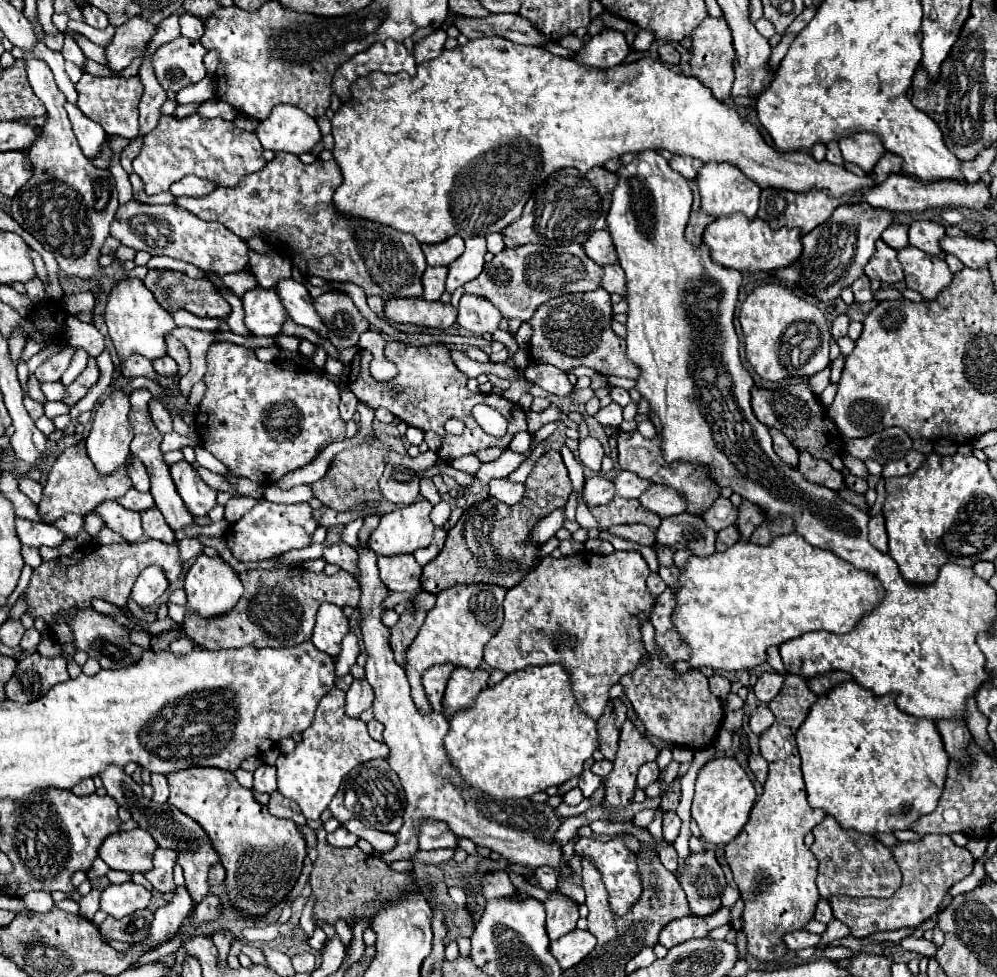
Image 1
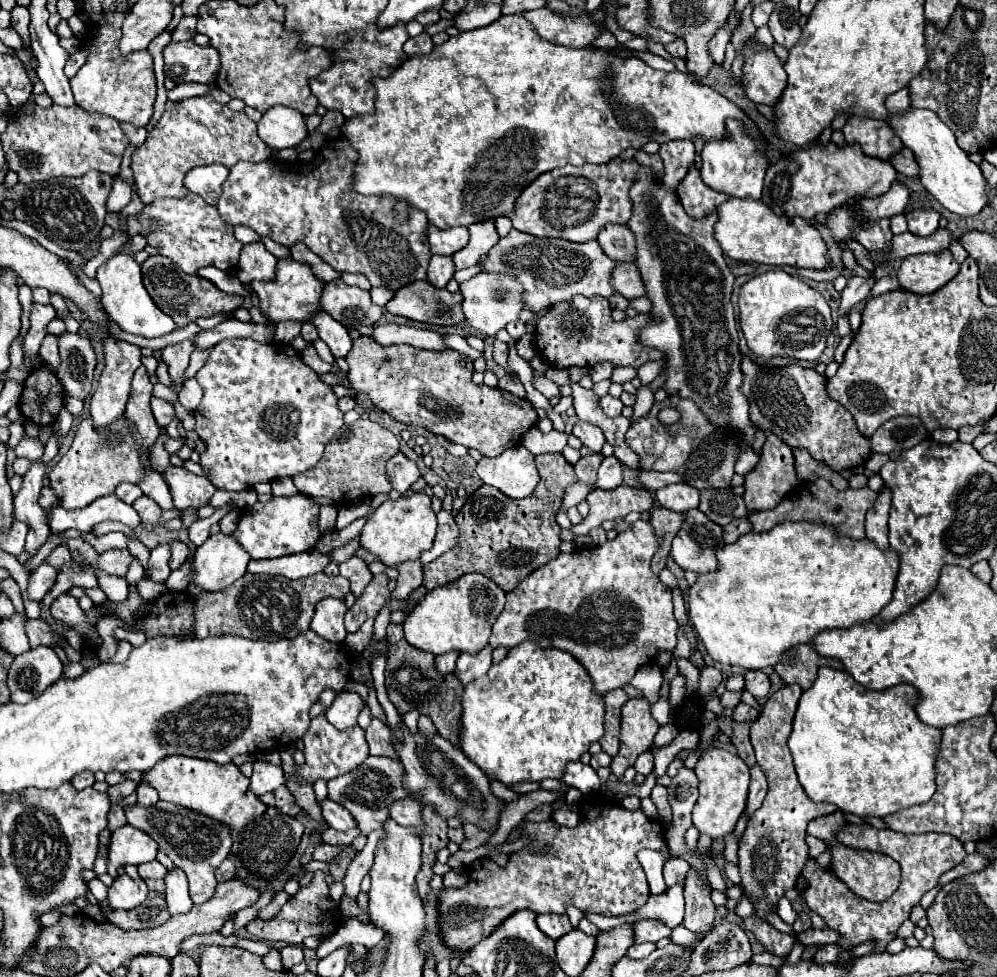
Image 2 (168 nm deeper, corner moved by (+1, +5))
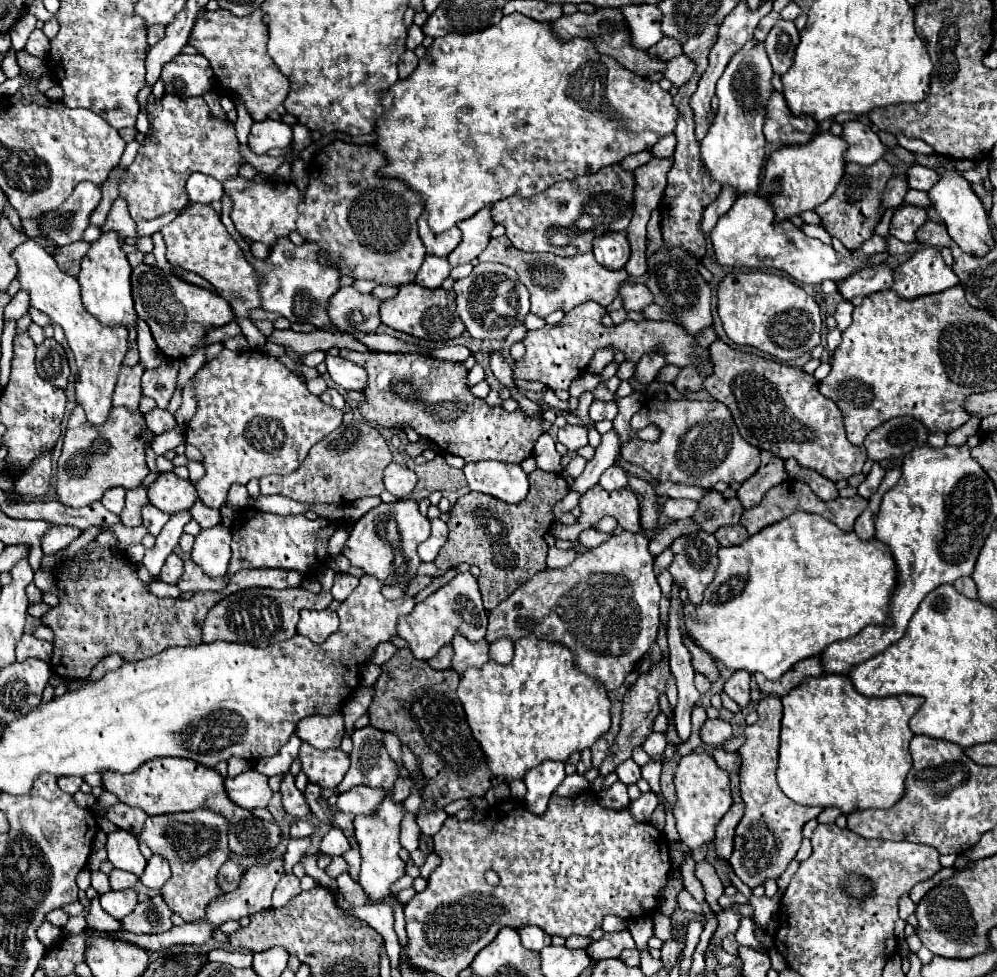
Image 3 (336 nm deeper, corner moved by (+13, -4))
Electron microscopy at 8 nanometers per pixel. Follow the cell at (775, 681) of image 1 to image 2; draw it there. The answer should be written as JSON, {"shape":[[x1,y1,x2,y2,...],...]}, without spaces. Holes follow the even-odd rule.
{"shape":[[748,670,744,674,744,690,748,690,754,698,766,698,770,692,768,674,762,670]]}

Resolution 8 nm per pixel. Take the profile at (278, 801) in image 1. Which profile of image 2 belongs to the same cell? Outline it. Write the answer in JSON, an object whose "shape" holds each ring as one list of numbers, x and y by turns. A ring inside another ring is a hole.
{"shape":[[286,786,278,788,274,794,276,794,276,808,278,808,282,814,296,816,296,814,300,812,300,806,294,802,294,796,288,792]]}

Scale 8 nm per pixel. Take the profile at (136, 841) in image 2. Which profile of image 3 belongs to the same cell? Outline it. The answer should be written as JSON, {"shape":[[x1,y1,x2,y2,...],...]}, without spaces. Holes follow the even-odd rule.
{"shape":[[114,831,108,835,106,841,106,851,108,851,108,861,122,871,130,871,134,875,142,875,144,867,146,867,146,859,142,857,140,849,138,849,138,841,134,839,132,833,128,831]]}

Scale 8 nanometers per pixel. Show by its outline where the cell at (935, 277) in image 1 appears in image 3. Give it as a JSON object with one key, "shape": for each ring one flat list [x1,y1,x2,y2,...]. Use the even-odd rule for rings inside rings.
{"shape":[[924,247,894,269,894,285,890,289,902,299,916,299,946,291,956,283,958,277,942,261,940,251,936,247]]}

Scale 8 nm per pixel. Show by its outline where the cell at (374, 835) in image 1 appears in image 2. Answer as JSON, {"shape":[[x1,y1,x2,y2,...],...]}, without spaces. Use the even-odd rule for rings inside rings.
{"shape":[[326,798,322,802,318,802,320,808,322,808,322,818,328,826,332,828,338,828,338,830,346,830,348,826,350,828,356,828,356,824,350,820,350,812,346,812,340,804,336,804,334,800]]}

